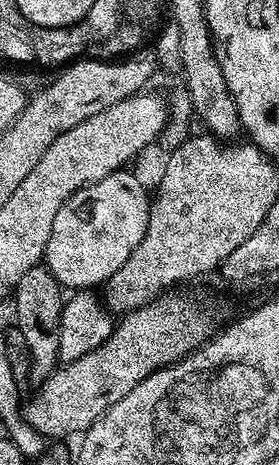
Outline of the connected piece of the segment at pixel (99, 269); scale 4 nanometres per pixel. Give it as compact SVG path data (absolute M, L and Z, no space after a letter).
M132 170L111 172L106 178L80 188L54 214L50 242L43 263L61 286L68 290L96 290L134 254L146 234L150 192Z

